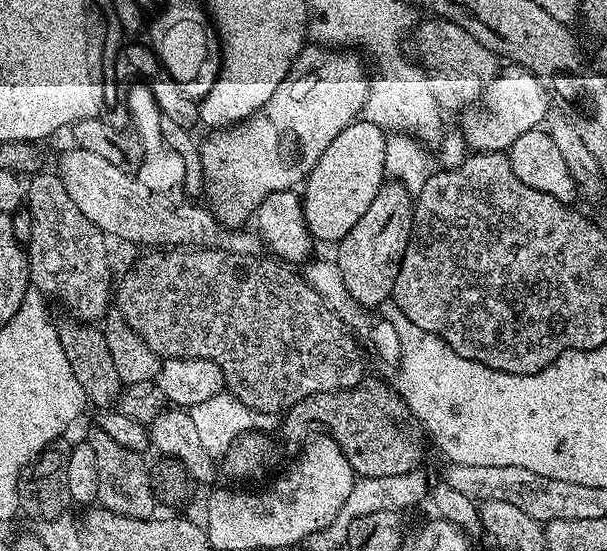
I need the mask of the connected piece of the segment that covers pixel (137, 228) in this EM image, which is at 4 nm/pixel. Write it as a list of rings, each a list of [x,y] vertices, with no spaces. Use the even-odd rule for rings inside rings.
[[[69,147],[60,157],[58,172],[82,215],[109,238],[148,245],[144,247],[199,247],[261,256],[260,234],[248,227],[225,227],[211,208],[195,205],[184,191],[186,163],[182,163],[182,155],[167,147],[159,148],[147,154],[135,173],[127,173],[91,151]]]

